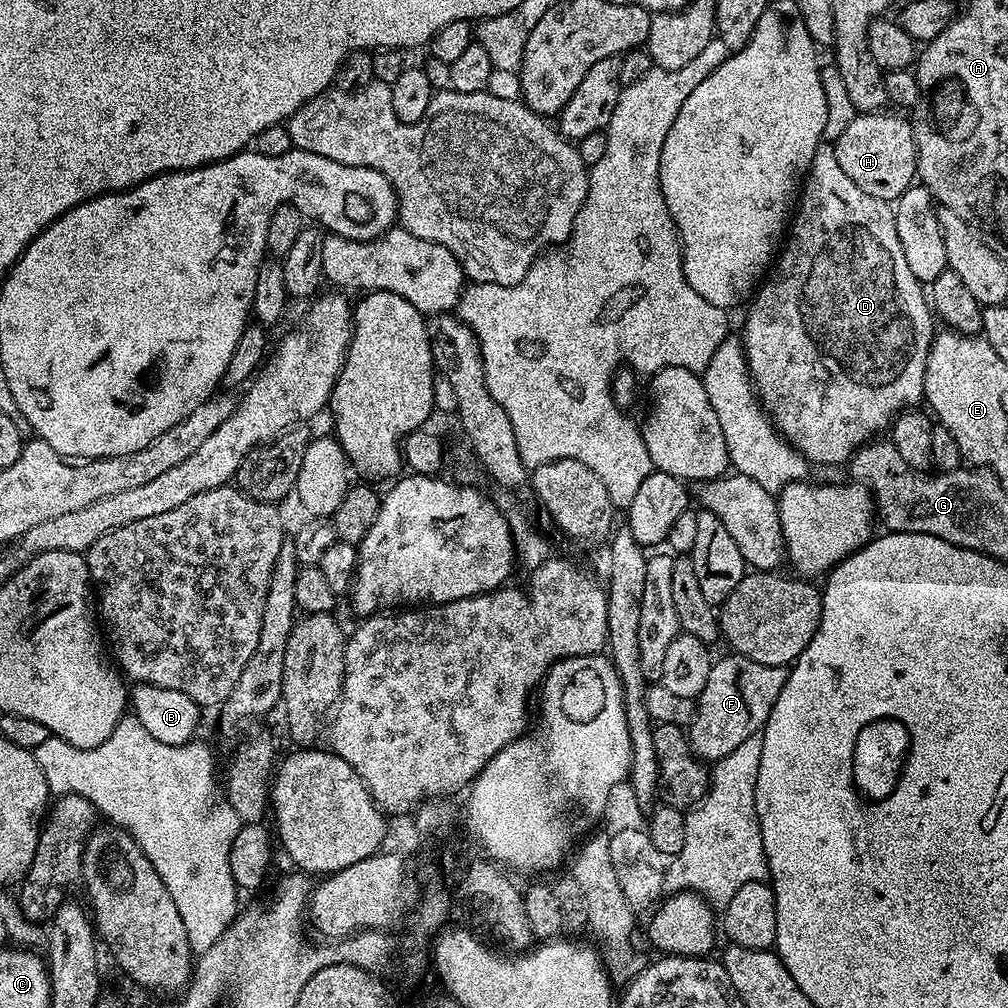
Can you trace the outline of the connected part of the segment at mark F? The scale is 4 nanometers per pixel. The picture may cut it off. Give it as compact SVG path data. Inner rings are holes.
M729 655L713 663L710 678L706 678L706 686L695 701L696 715L686 732L693 753L704 762L726 758L732 750L738 750L746 738L757 735L770 718L770 710L774 710L782 686L786 686L787 667L766 666L748 657Z

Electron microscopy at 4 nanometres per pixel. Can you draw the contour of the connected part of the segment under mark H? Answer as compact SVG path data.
M881 110L857 114L846 126L842 138L834 141L838 166L854 181L858 190L866 190L870 198L894 202L917 179L916 143L911 123L895 111Z

